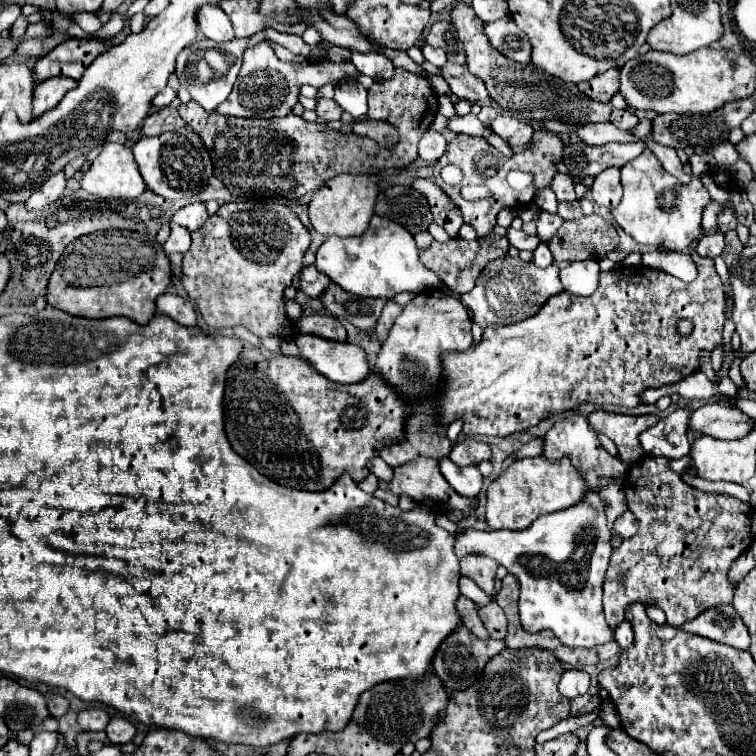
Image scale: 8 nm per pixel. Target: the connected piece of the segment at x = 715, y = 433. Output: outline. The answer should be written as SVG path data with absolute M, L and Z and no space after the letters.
M710 402L706 406L700 406L692 412L688 430L700 434L700 436L712 436L712 438L742 438L752 428L752 420L740 412L738 408L724 406L718 402Z

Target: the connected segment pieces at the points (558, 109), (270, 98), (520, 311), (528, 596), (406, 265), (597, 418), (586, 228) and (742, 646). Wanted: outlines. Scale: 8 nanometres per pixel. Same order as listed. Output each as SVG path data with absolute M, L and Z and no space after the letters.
M460 2L454 6L452 24L458 32L458 38L464 44L468 70L486 84L490 98L504 110L516 112L526 120L536 120L536 122L558 120L558 122L572 124L576 128L580 128L584 124L610 122L610 114L614 110L612 104L594 102L592 98L582 94L576 84L564 84L562 80L550 78L544 70L538 70L532 64L516 64L516 62L510 62L508 58L504 58L502 54L496 54L496 50L490 46L490 42L482 34L484 24L474 16L474 12L468 4Z
M260 42L256 48L246 50L244 54L244 64L240 68L240 82L234 84L230 96L226 98L226 102L222 102L216 112L224 114L224 116L238 116L238 118L274 118L274 116L288 116L294 108L294 104L298 102L298 94L300 88L304 84L310 84L314 88L320 88L324 84L332 84L336 86L340 80L344 78L356 78L358 70L354 68L354 64L348 60L344 62L332 62L328 58L312 62L304 62L304 64L296 64L296 62L282 62L274 50L266 44Z
M504 256L490 262L480 272L476 286L470 292L462 294L460 300L468 308L472 320L480 324L480 328L516 324L534 316L550 296L562 292L558 272L560 268L556 264L548 268L536 268L532 262L522 262L520 258Z
M588 490L578 504L544 514L522 532L466 530L458 534L454 550L460 558L470 552L486 554L520 580L518 614L526 632L552 630L566 646L598 646L614 640L602 610L602 584L612 556L606 506L598 492Z
M374 216L370 232L352 238L326 238L316 252L316 268L342 290L366 298L394 298L400 292L420 294L440 286L438 276L418 260L418 246L412 234L396 222Z
M604 410L588 414L590 428L596 434L606 434L616 444L618 458L628 466L634 466L644 458L644 450L640 446L638 436L646 428L652 428L656 422L656 416L622 416Z
M590 214L580 220L568 220L548 242L554 262L568 264L574 260L602 260L618 244L618 232L612 222Z
M732 604L712 606L680 628L698 636L712 638L726 646L734 646L738 650L748 650L750 646L748 628Z

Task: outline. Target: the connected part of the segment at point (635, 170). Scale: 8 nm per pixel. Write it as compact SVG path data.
M644 150L638 158L622 166L624 198L614 208L614 220L640 244L652 244L666 250L686 250L702 234L702 212L710 202L710 194L696 178L688 184L680 184L676 176L670 176L658 158L650 150Z

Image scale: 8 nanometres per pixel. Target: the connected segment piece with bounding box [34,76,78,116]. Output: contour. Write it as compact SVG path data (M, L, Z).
M56 76L56 78L46 78L36 84L34 90L34 116L44 114L46 110L52 110L68 90L76 88L78 82L70 80L66 76Z

